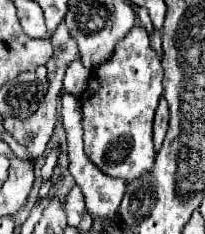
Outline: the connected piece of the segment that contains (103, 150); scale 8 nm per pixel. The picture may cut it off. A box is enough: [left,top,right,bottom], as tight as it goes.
[80,26,160,182]

